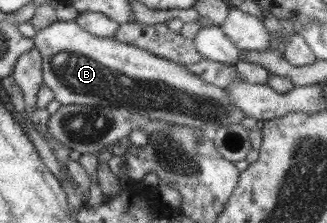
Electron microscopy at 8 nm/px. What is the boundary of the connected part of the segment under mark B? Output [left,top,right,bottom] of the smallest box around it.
[32,21,245,138]

